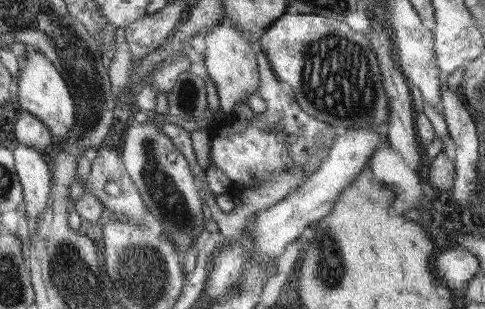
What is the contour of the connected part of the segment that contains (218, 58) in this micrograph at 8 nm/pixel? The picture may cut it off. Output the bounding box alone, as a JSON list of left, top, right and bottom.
[204,23,260,112]

